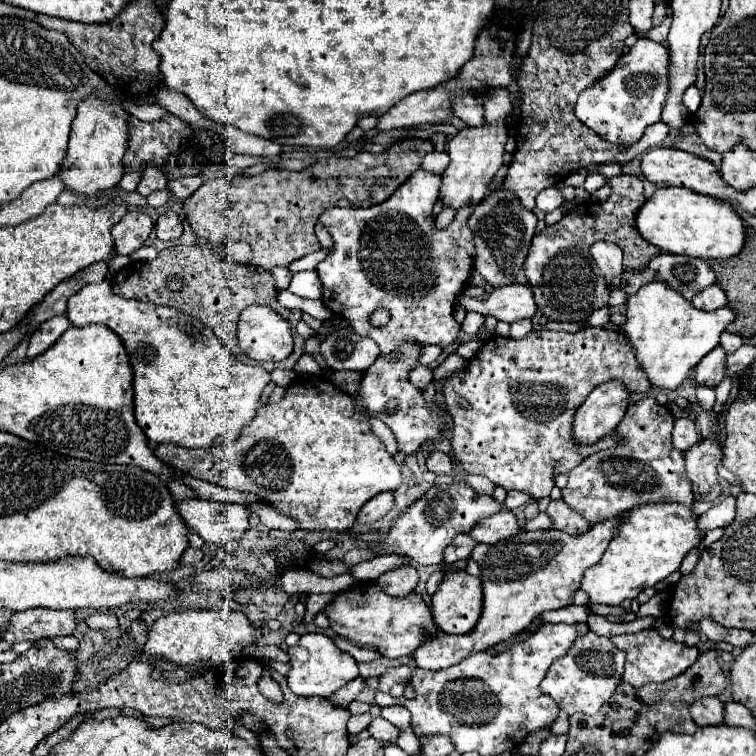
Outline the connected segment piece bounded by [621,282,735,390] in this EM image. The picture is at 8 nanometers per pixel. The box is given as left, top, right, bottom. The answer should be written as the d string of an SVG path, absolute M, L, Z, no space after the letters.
M651 282L631 296L627 300L625 316L627 320L621 330L627 336L639 366L647 374L649 382L663 390L677 390L689 378L699 360L719 344L721 332L735 318L729 306L715 312L697 310L691 302L667 288L663 282Z

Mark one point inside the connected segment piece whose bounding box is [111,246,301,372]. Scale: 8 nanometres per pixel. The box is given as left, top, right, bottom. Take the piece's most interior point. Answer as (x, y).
(216, 289)

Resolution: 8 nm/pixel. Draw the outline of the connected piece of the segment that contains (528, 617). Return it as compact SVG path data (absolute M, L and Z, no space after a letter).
M609 518L595 524L581 536L569 536L547 528L535 532L535 542L521 542L521 534L515 534L515 538L505 538L497 544L477 544L471 552L471 558L481 568L483 582L483 610L477 626L463 636L443 634L431 642L425 642L413 652L415 664L427 670L449 668L469 654L485 652L487 648L517 636L539 614L569 606L573 602L573 594L579 590L583 572L601 560L609 540L615 534L615 526L617 520Z

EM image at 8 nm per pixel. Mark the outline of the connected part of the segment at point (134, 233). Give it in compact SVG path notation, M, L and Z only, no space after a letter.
M129 210L121 222L117 222L113 228L111 228L111 236L115 240L115 250L117 254L127 254L131 256L135 250L139 250L149 232L151 232L153 224L151 224L151 218L145 214L145 212L139 212L139 210Z

